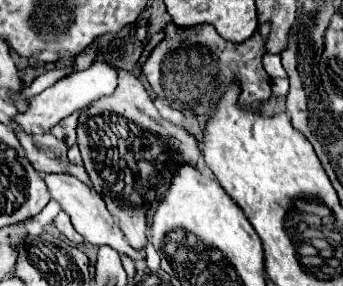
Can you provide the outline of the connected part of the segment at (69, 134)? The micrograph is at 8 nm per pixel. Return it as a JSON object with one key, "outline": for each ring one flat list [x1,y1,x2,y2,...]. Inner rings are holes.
{"outline":[[82,109,76,111,76,113,72,113,72,115,68,115,64,121,60,121,58,125,54,125,54,127,50,129,50,133,52,133,54,137,58,137,60,141,64,141,68,147,72,147,72,145,76,143,76,125,78,125,80,113,82,113]]}

